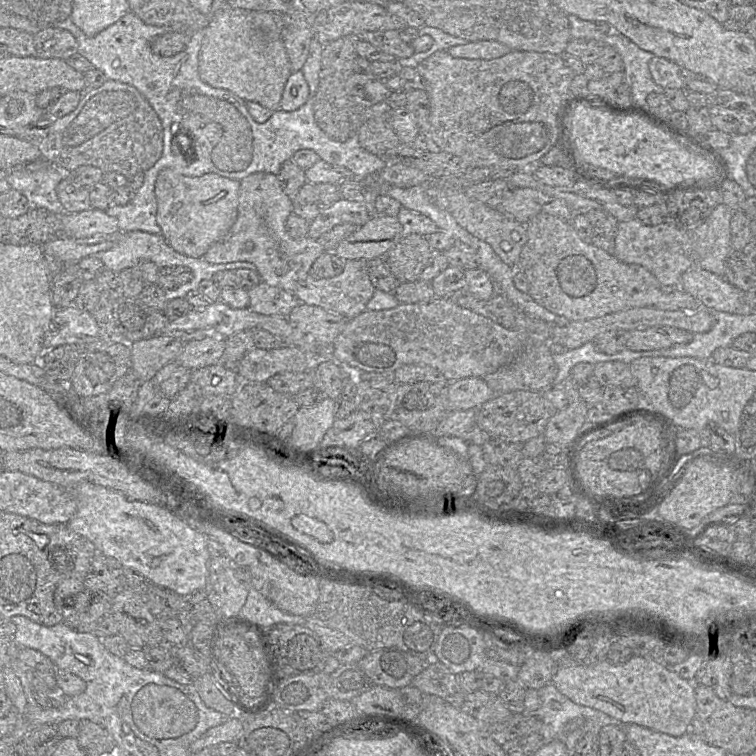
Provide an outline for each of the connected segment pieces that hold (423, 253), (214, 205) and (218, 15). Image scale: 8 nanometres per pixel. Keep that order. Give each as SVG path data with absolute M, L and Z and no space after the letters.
M421 235L404 237L384 257L395 278L400 283L415 282L420 279L432 255L428 239Z
M172 169L161 170L155 182L156 221L161 228L161 235L175 251L186 256L202 258L235 223L240 182L214 173L186 177Z
M224 6L213 14L204 29L198 55L200 79L213 88L225 89L246 102L255 102L270 111L280 109L283 90L293 73L286 49L281 39L270 39L250 21L250 11Z

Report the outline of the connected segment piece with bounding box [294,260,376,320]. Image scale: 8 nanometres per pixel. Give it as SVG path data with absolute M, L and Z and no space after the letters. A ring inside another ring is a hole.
M346 261L343 272L332 278L316 278L312 275L297 283L294 295L302 304L321 307L322 309L341 315L348 320L354 319L366 311L367 304L373 297L376 289L369 278L367 261Z

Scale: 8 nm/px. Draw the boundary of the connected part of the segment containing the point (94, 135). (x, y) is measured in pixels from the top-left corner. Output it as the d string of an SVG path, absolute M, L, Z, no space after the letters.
M109 79L100 87L83 91L72 112L59 118L45 116L16 137L36 146L41 158L58 170L91 165L125 177L151 168L163 151L163 127L152 106L135 87Z

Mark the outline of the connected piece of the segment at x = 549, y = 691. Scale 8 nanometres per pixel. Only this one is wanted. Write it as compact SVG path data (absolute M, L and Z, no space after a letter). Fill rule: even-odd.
M553 683L545 685L539 691L542 701L541 707L533 712L526 713L542 719L543 723L540 733L545 739L545 744L554 740L560 740L566 745L569 752L572 753L578 741L586 733L597 733L599 740L599 730L601 727L609 723L616 723L612 718L596 709L574 703L559 692Z

